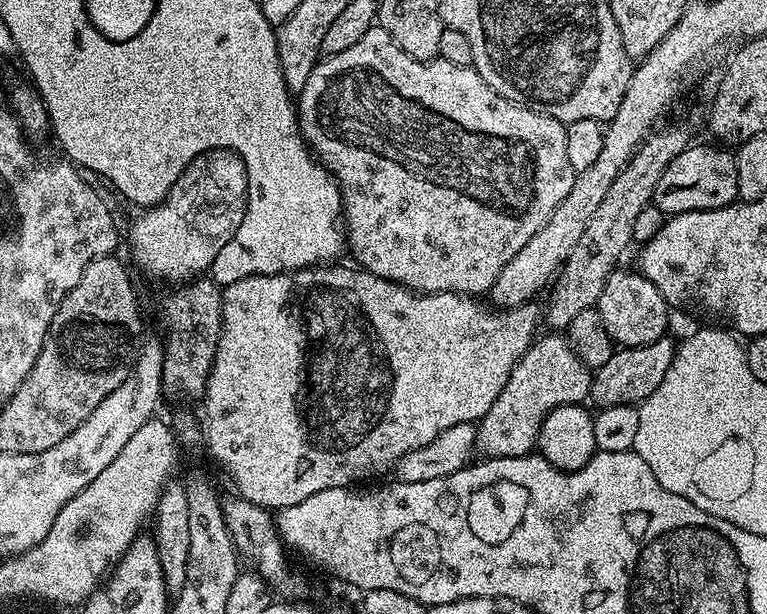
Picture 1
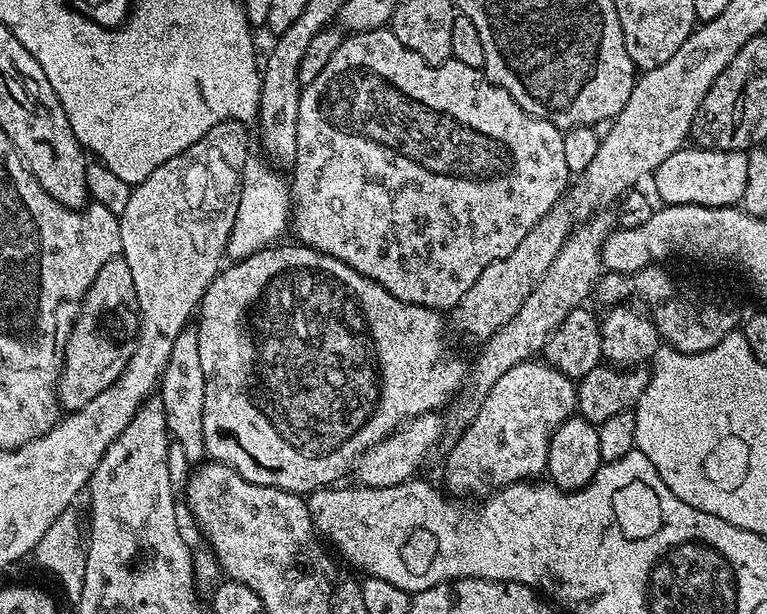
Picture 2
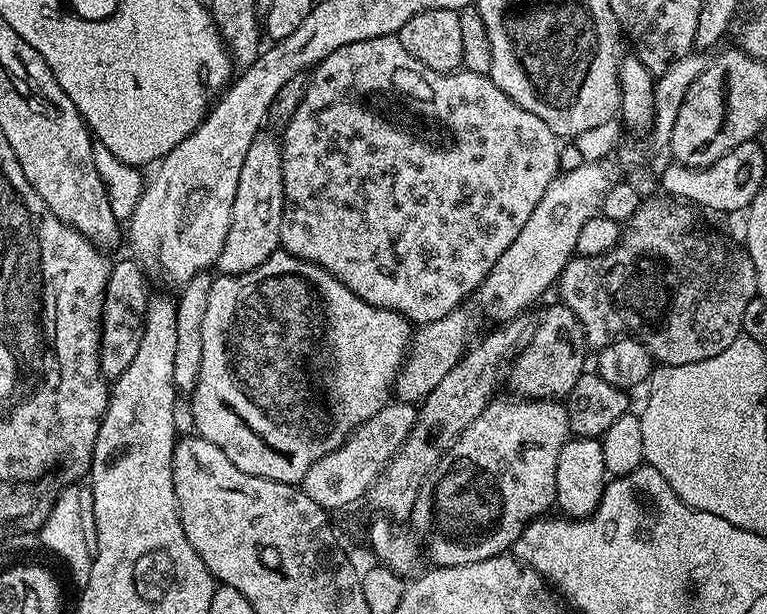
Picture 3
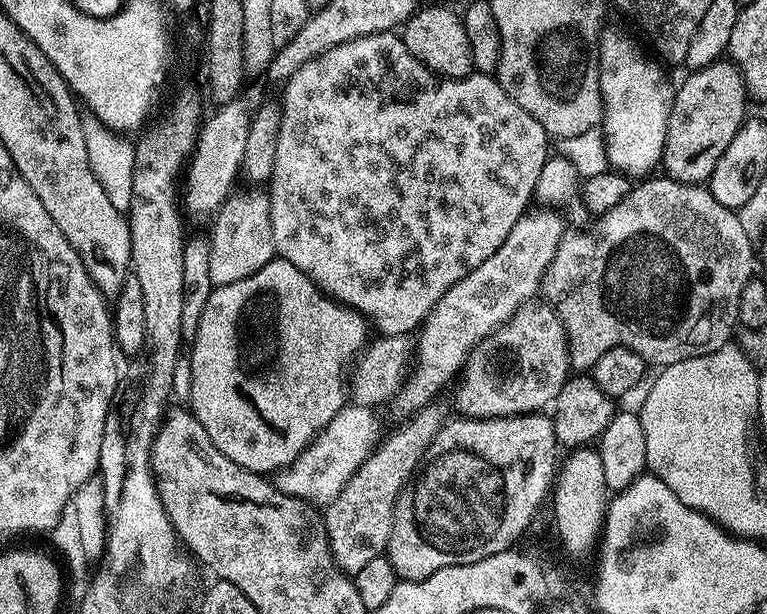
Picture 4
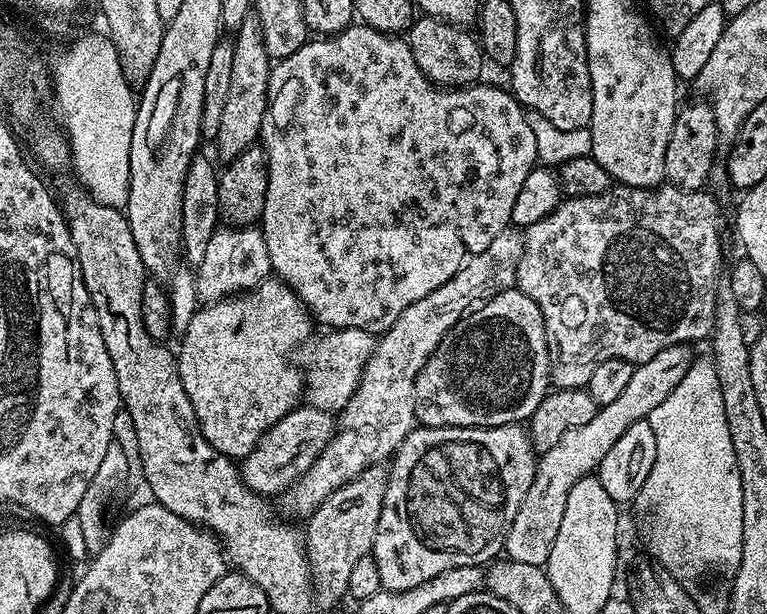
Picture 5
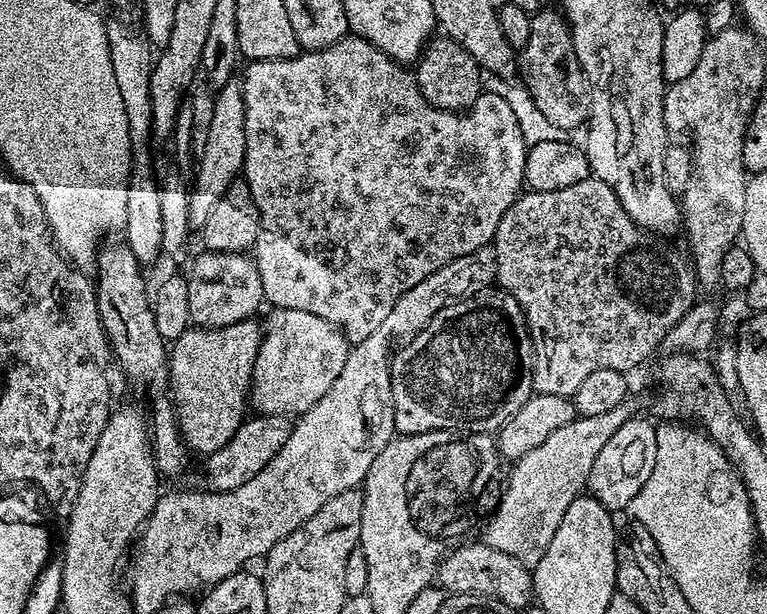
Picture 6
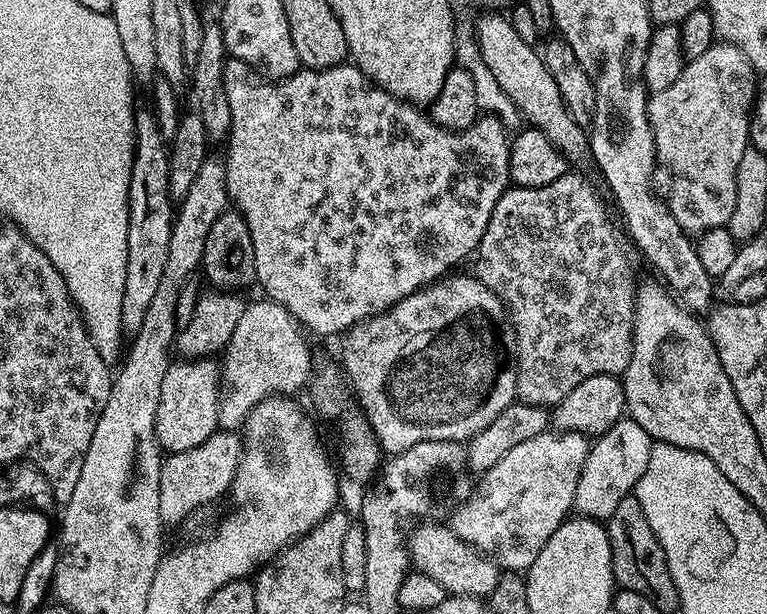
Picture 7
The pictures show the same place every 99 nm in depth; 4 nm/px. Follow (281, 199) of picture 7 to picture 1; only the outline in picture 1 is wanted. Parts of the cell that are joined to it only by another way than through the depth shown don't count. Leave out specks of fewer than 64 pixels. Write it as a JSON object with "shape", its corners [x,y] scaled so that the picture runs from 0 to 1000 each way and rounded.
{"shape":[[[494,42],[477,49],[477,55],[472,55],[472,62],[467,62],[467,68],[462,68],[462,75],[451,75],[451,81],[446,81],[446,88],[424,91],[419,96],[404,121],[399,140],[389,151],[389,187],[391,191],[391,213],[395,215],[403,241],[407,243],[413,262],[432,280],[434,293],[443,303],[446,365],[451,373],[451,404],[456,417],[459,410],[460,420],[465,423],[460,425],[473,441],[486,443],[490,450],[503,453],[515,463],[523,463],[527,469],[536,469],[540,476],[592,476],[601,482],[617,485],[625,484],[627,480],[625,476],[635,477],[644,466],[644,459],[652,441],[660,433],[660,427],[665,427],[665,420],[670,420],[670,414],[675,414],[675,407],[681,407],[681,401],[686,401],[686,394],[691,394],[691,388],[696,388],[696,381],[701,381],[701,375],[707,375],[707,368],[712,368],[717,349],[722,349],[722,342],[728,342],[728,329],[733,329],[733,322],[738,322],[738,316],[743,316],[743,303],[748,303],[748,290],[752,280],[743,267],[742,252],[739,251],[739,212],[737,204],[724,195],[721,189],[714,189],[709,182],[698,182],[695,176],[687,176],[683,169],[671,169],[654,153],[649,153],[625,124],[617,109],[592,107],[587,101],[572,94],[557,101],[535,94],[535,88],[525,85],[514,68],[514,62],[508,62],[508,55],[503,55],[503,49]]]}

